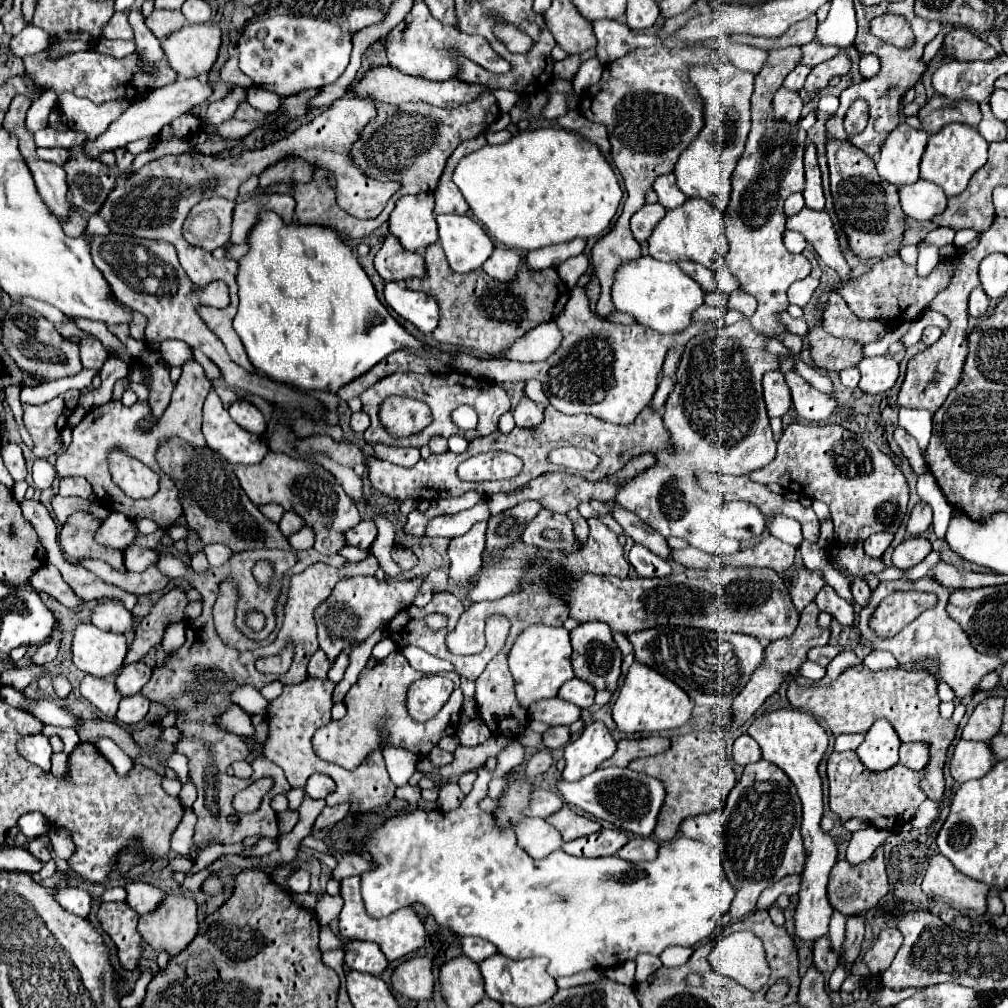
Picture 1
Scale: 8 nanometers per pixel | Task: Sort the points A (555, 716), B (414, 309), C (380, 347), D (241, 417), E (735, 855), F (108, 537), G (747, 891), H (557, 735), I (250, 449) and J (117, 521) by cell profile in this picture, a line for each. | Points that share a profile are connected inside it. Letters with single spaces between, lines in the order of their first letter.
A
B
C
D
E G
F J
H
I

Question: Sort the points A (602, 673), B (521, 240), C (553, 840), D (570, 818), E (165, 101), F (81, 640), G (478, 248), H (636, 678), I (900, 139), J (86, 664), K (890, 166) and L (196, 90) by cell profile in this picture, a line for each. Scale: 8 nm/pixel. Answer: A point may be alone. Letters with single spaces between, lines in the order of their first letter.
A
B
C
D
E L
F J
G
H
I K

